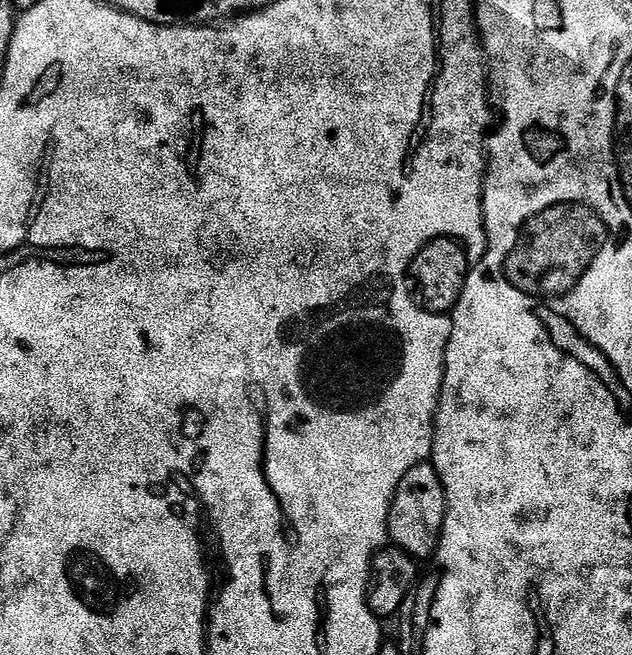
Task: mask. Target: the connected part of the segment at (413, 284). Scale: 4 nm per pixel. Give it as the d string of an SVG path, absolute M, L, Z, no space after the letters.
M428 236L412 256L408 256L408 264L404 264L404 296L408 296L408 304L416 308L416 312L421 312L423 316L432 316L436 320L452 320L452 310L455 308L460 292L464 288L464 277L470 271L470 261L472 248L468 245L468 240L460 240L460 236Z

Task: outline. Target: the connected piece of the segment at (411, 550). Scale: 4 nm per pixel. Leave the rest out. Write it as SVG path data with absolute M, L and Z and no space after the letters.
M425 462L414 466L396 491L396 497L392 499L392 509L388 515L388 539L393 545L406 550L410 555L415 556L417 561L424 562L424 559L435 557L436 549L440 546L440 535L444 529L444 519L448 513L448 499L444 493L444 487L440 481L440 475L431 463Z

